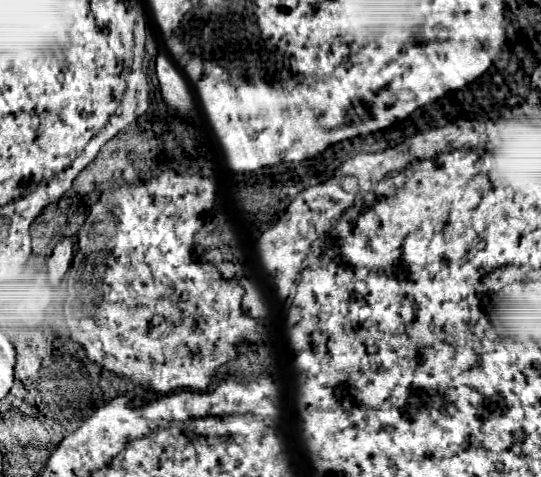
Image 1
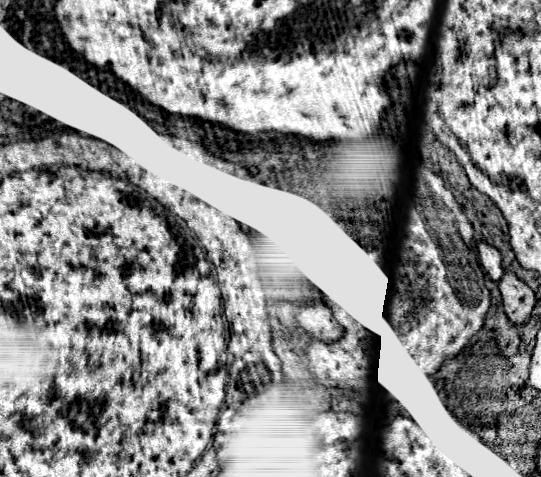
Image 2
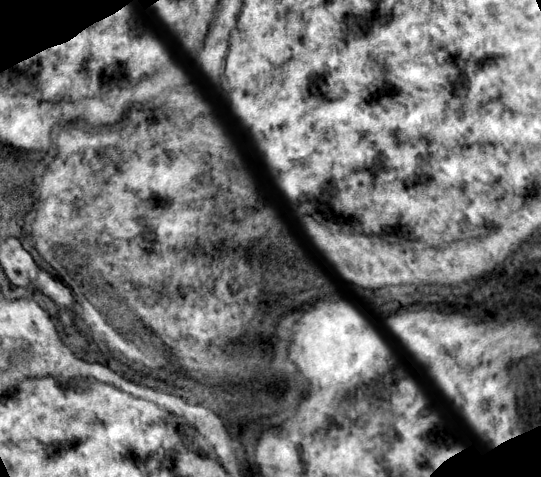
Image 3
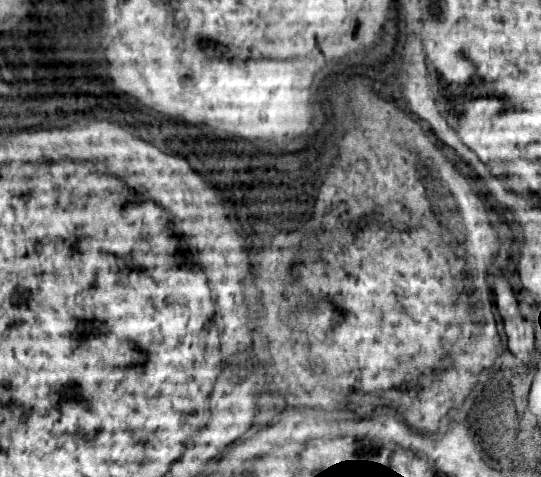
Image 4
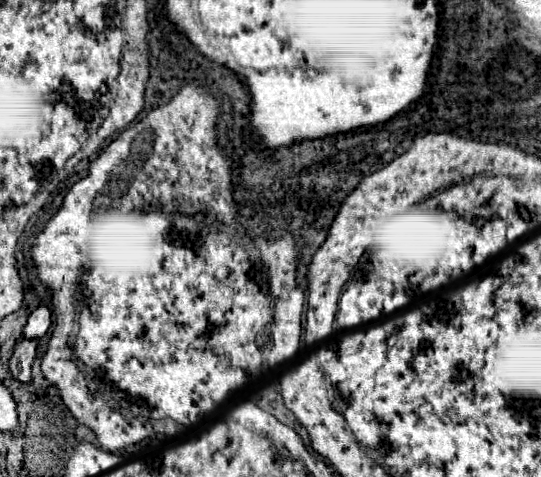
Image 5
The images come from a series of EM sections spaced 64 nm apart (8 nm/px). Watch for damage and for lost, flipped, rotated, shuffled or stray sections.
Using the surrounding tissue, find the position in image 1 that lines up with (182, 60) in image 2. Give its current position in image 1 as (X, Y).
(356, 75)

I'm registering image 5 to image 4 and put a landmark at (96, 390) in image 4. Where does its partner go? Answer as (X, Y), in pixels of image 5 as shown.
(435, 371)

